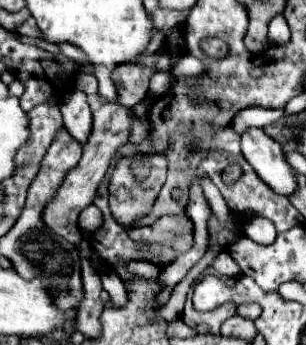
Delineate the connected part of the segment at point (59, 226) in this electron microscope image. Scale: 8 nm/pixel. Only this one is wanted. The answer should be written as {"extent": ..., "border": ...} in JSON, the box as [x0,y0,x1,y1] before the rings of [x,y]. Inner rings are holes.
{"extent":[44,103,134,245],"border":[[[104,103],[96,113],[94,113],[94,123],[92,123],[92,135],[88,139],[88,143],[84,145],[84,153],[80,163],[68,171],[62,187],[58,189],[56,197],[50,201],[50,205],[46,207],[44,213],[44,221],[50,229],[54,229],[58,235],[62,235],[64,239],[68,239],[70,243],[78,245],[82,241],[82,235],[78,231],[78,215],[84,207],[88,207],[98,191],[100,181],[104,179],[108,167],[110,167],[110,159],[116,155],[116,151],[128,143],[130,137],[130,127],[134,123],[134,117],[130,113],[128,107],[122,107],[118,103]]]}

